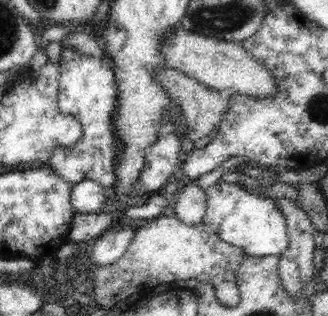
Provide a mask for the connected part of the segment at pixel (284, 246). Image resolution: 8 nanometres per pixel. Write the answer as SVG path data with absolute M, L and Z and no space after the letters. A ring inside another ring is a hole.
M220 180L205 191L207 195L207 208L202 222L208 224L216 231L220 240L228 242L232 246L240 248L248 256L272 256L282 255L288 250L289 238L287 233L287 222L283 212L277 208L275 200L265 198L263 194L248 192L241 184L230 183Z

